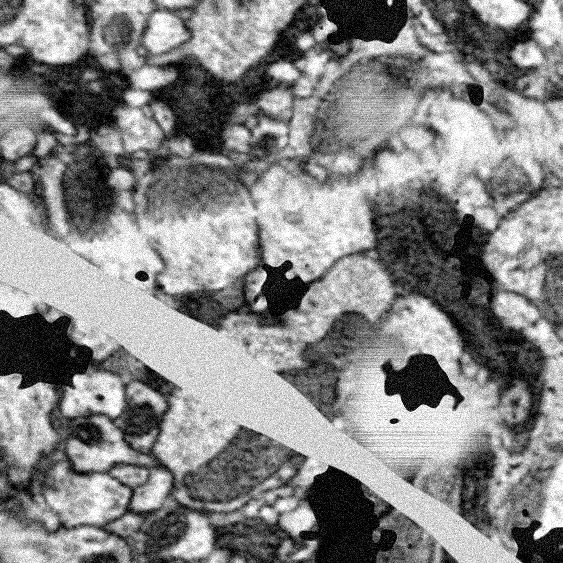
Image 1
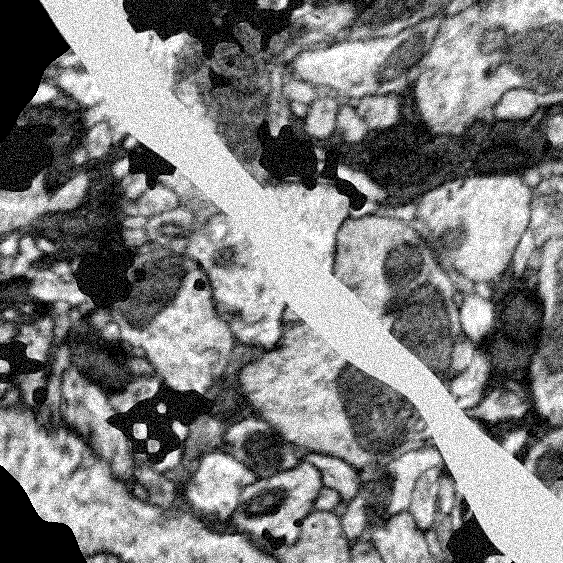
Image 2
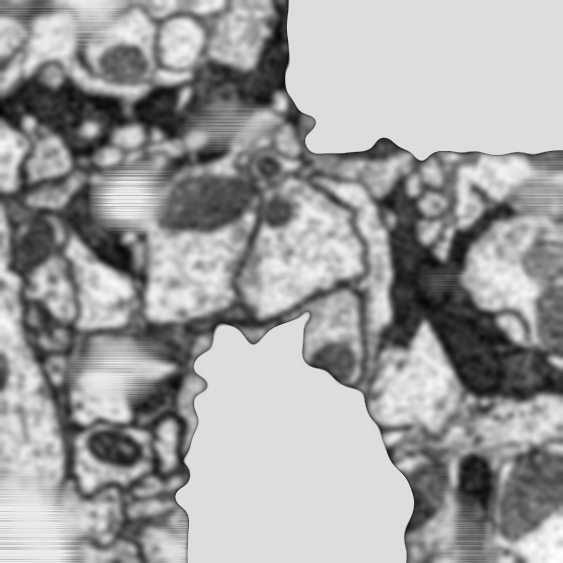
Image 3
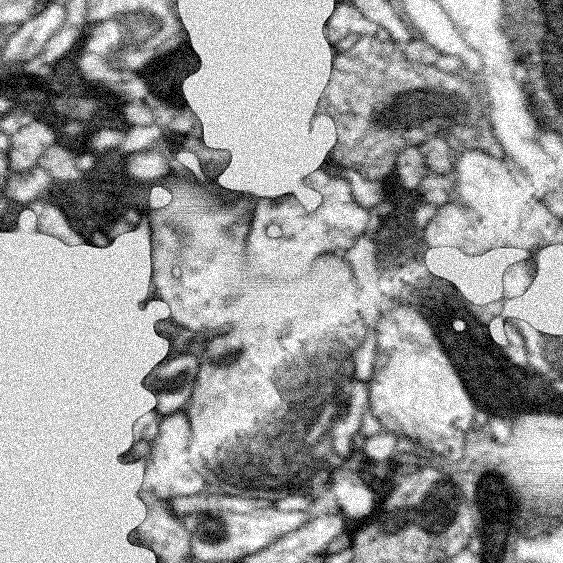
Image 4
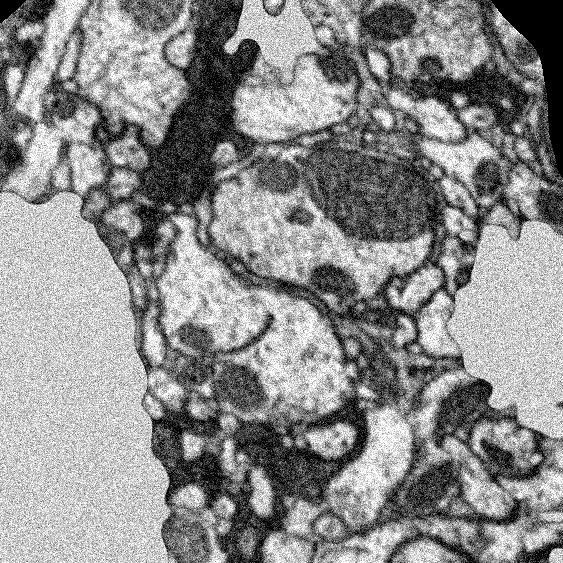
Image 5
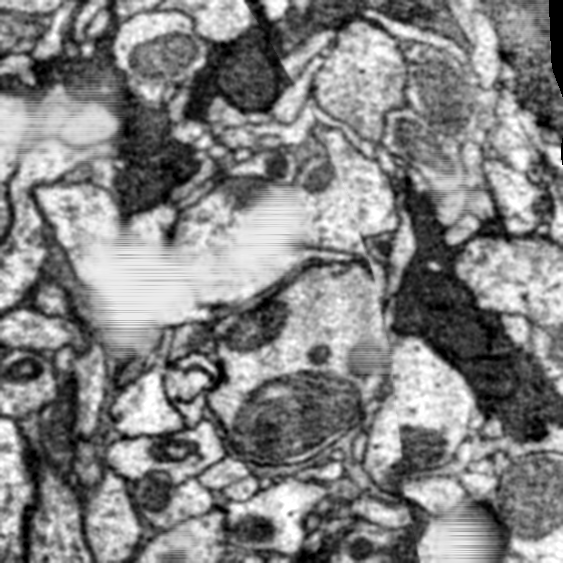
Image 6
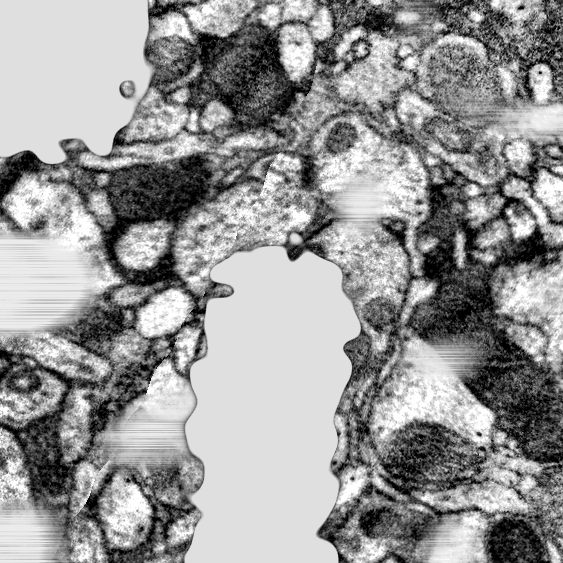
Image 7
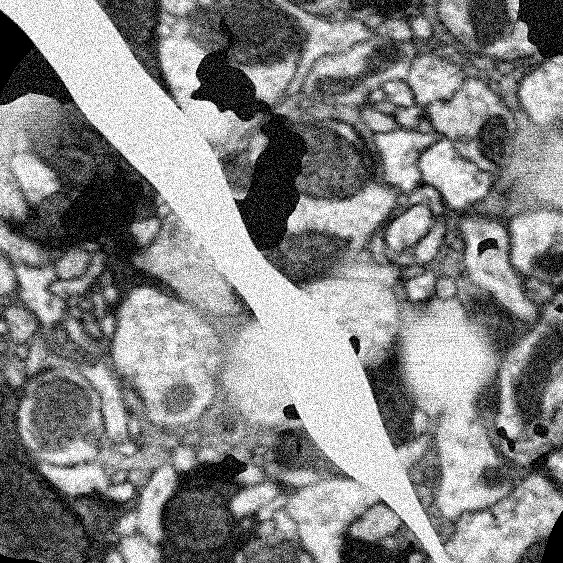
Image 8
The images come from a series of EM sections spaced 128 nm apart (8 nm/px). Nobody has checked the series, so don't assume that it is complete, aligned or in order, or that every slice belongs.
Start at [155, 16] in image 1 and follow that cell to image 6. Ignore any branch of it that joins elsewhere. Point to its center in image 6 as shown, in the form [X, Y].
[220, 17]

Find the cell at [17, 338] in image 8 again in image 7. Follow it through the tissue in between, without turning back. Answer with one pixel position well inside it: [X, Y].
[520, 156]

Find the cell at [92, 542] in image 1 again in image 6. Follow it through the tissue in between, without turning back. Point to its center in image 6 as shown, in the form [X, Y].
[199, 541]

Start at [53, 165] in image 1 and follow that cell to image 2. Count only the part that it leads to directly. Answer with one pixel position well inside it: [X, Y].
[93, 412]

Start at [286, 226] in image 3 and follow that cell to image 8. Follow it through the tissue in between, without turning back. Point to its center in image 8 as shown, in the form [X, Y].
[169, 348]

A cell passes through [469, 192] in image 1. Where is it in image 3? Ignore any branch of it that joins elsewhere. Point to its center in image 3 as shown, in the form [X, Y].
[472, 206]

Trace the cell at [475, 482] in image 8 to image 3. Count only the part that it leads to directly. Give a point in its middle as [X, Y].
[105, 296]

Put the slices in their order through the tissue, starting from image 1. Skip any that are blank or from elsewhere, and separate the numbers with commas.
1, 2, 3, 4, 5, 6, 7, 8

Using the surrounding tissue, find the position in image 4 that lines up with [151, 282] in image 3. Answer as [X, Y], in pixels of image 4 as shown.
[160, 292]

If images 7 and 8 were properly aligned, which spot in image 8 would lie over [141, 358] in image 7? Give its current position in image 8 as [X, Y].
[451, 256]

